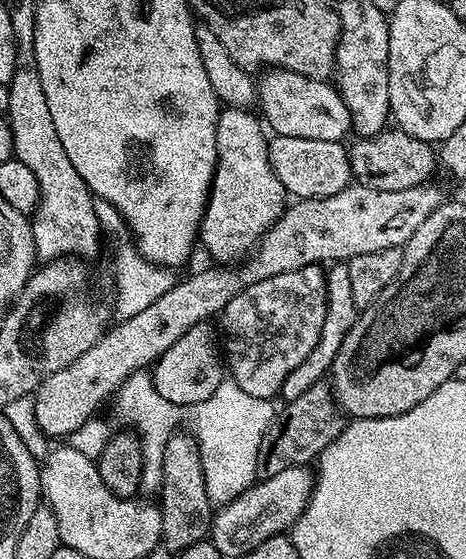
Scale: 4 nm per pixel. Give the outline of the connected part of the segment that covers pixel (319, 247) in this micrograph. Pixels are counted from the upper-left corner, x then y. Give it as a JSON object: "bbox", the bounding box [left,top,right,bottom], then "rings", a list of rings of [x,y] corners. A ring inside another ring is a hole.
{"bbox":[33,182,444,438],"rings":[[[357,182],[351,183],[338,194],[331,197],[314,197],[295,199],[282,213],[282,217],[262,236],[256,247],[241,262],[233,266],[210,266],[203,272],[194,272],[187,280],[179,279],[164,294],[155,296],[153,300],[143,303],[142,309],[132,318],[118,320],[117,323],[104,333],[96,342],[72,362],[72,366],[64,366],[64,370],[56,370],[48,378],[44,378],[42,385],[33,393],[34,420],[38,428],[46,436],[62,436],[69,438],[73,432],[80,430],[84,422],[95,419],[98,407],[109,401],[117,390],[132,373],[149,369],[154,362],[161,358],[166,350],[192,326],[197,323],[213,321],[240,290],[260,282],[264,278],[272,278],[276,274],[288,274],[288,270],[300,270],[304,266],[320,264],[329,266],[335,262],[345,262],[356,258],[356,254],[369,254],[371,250],[388,250],[389,248],[402,248],[412,234],[416,234],[416,226],[432,214],[444,202],[444,196],[434,182],[427,182],[420,186],[412,186],[408,190],[376,190],[366,188]]]}

